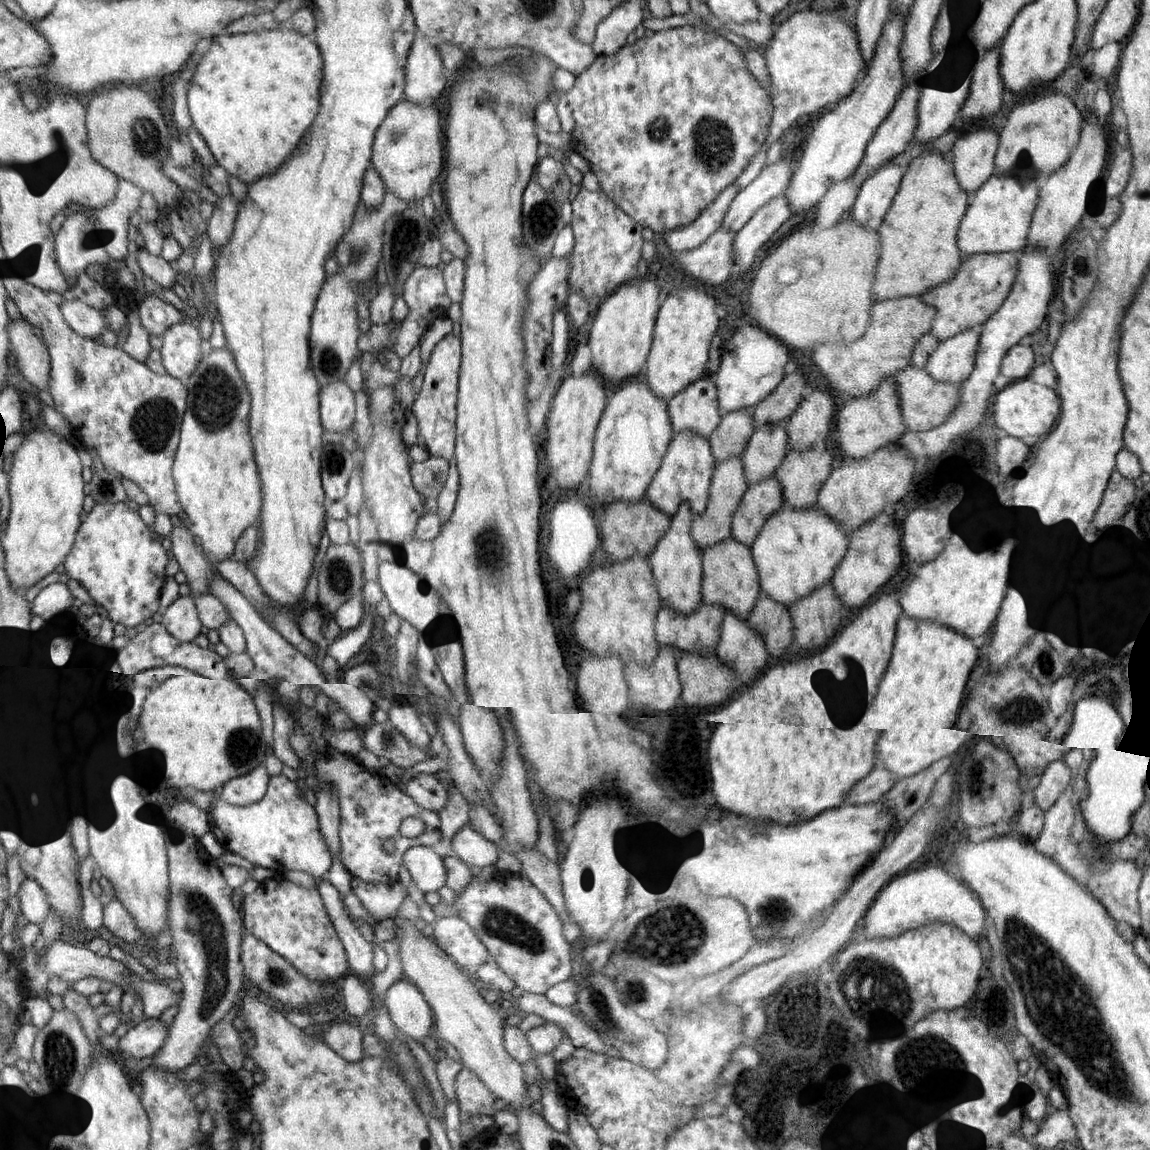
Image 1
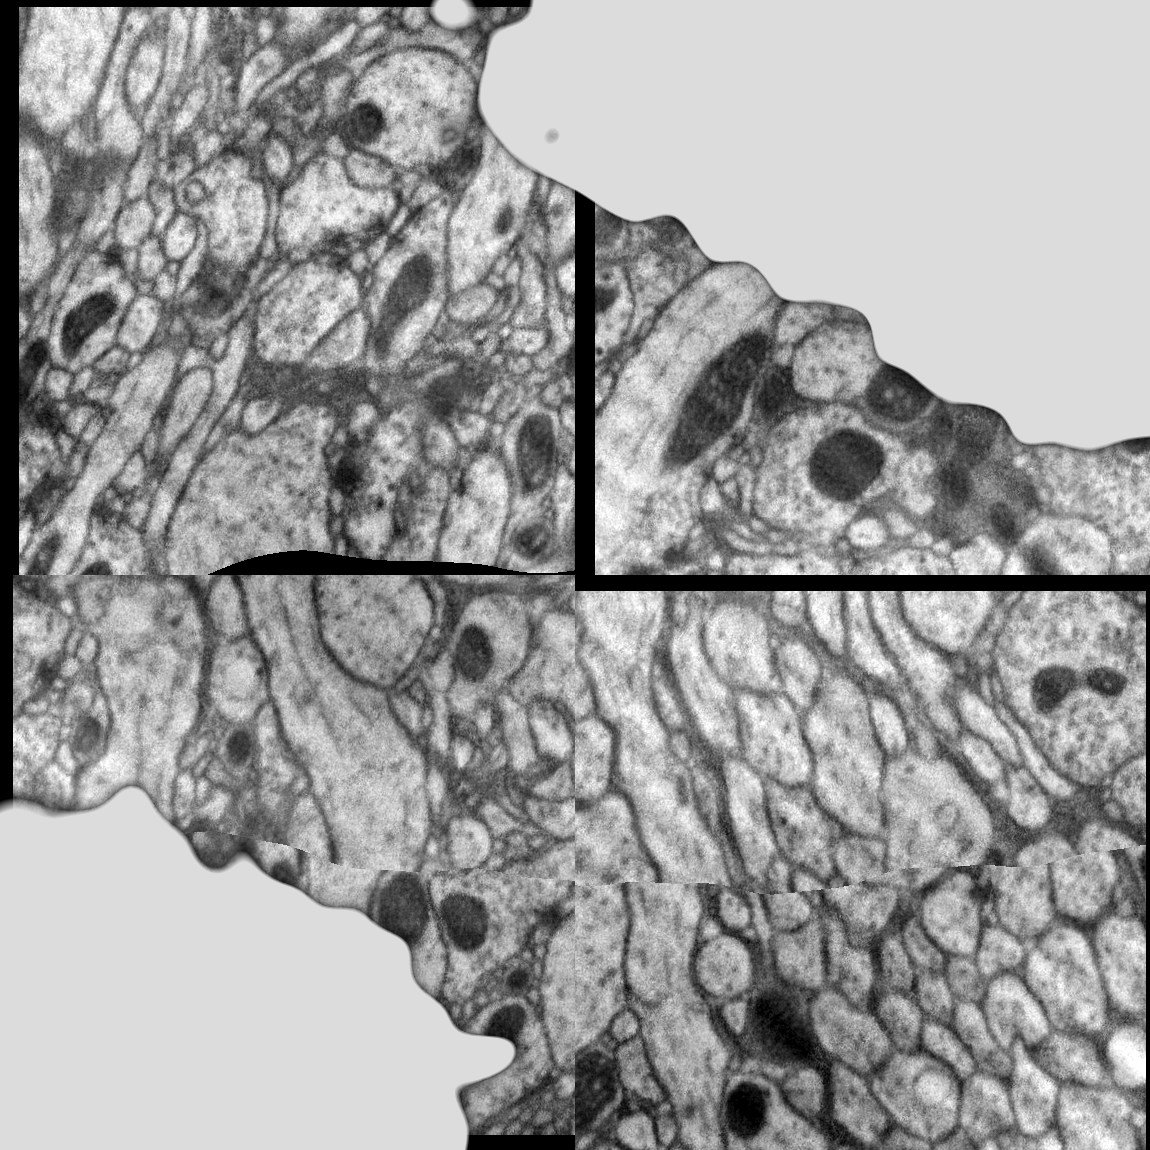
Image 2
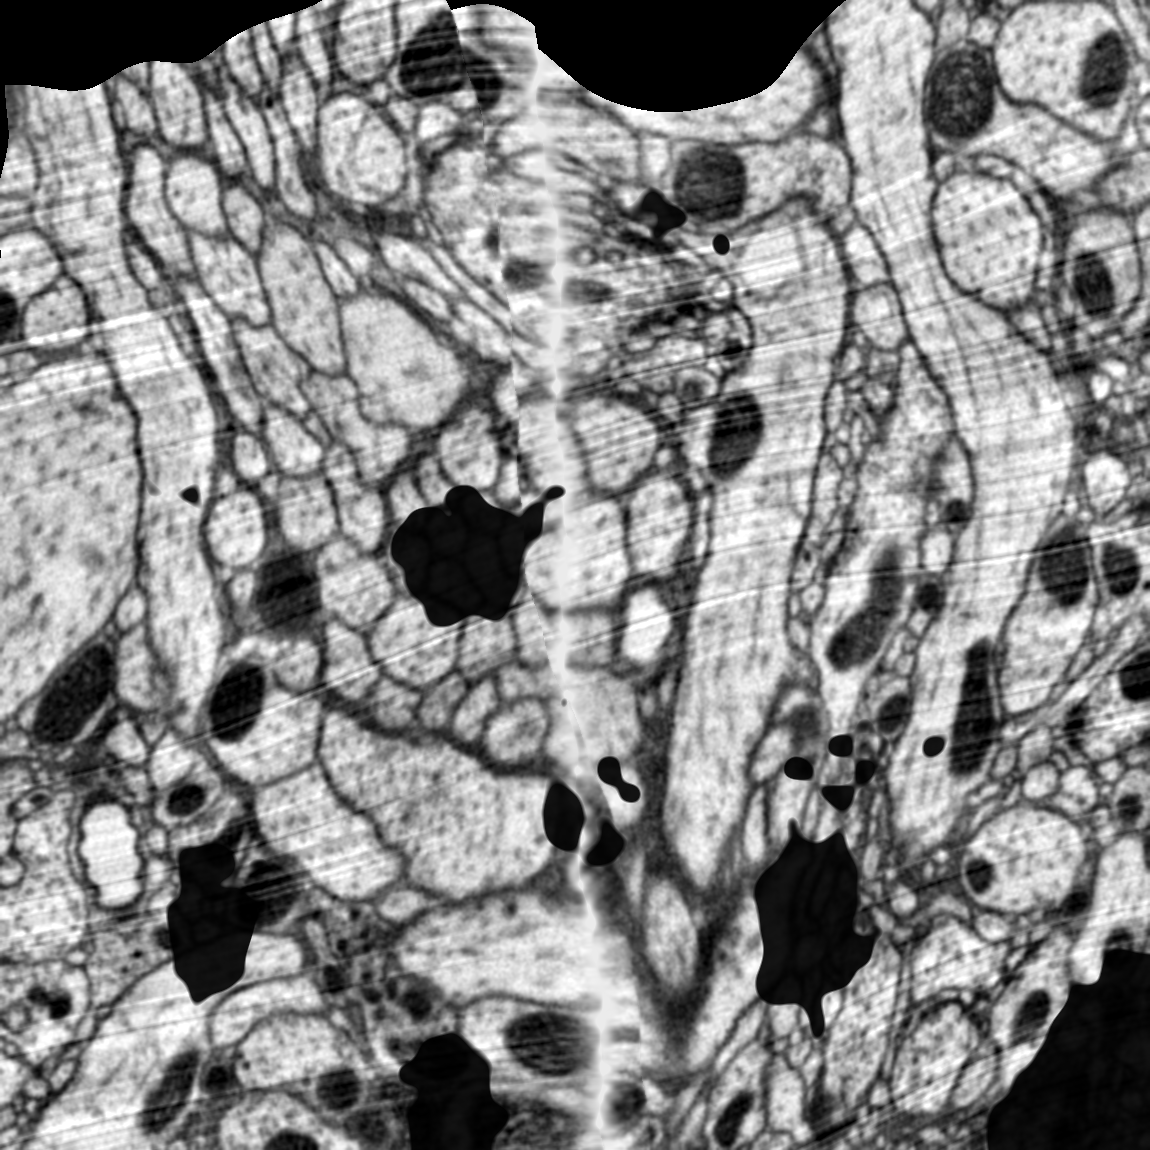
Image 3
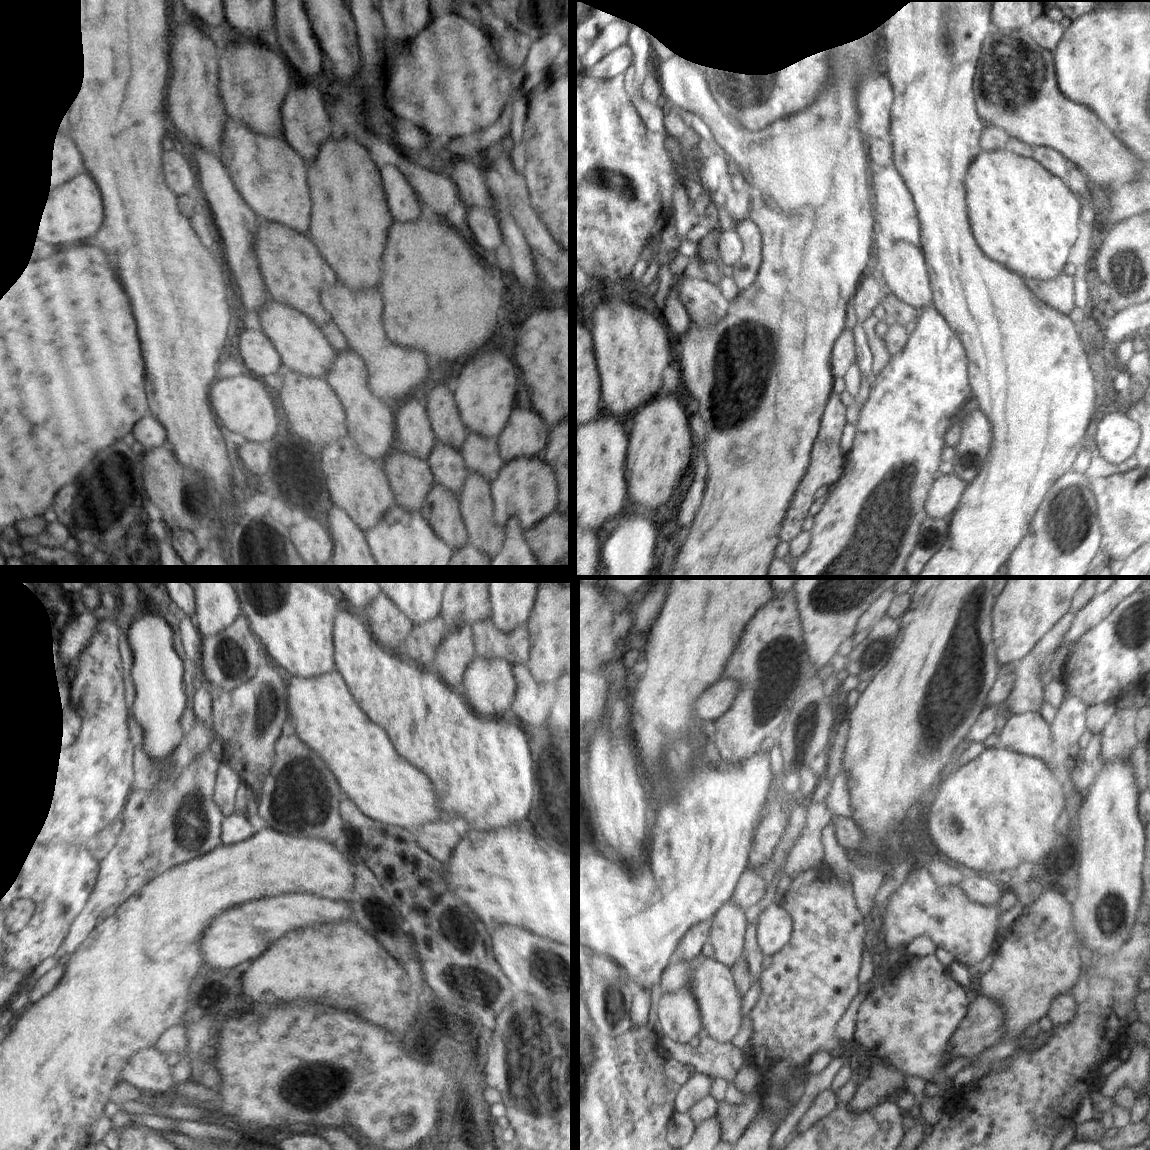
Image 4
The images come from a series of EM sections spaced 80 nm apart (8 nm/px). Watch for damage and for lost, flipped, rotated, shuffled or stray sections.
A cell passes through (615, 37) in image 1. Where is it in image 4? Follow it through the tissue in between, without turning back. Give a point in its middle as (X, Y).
(618, 60)

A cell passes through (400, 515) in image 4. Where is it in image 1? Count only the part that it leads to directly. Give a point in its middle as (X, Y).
(798, 551)

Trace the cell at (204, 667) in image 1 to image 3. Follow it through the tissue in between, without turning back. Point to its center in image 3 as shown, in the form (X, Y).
(1076, 796)

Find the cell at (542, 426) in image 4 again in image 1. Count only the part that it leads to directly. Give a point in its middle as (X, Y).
(696, 408)

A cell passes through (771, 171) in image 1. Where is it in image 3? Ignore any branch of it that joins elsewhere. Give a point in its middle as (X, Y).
(404, 259)

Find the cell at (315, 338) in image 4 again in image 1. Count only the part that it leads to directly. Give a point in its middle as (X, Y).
(951, 365)

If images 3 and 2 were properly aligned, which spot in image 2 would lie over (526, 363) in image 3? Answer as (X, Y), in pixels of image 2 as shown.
(1036, 782)

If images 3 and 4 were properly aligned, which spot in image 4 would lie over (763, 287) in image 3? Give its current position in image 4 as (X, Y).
(780, 205)

